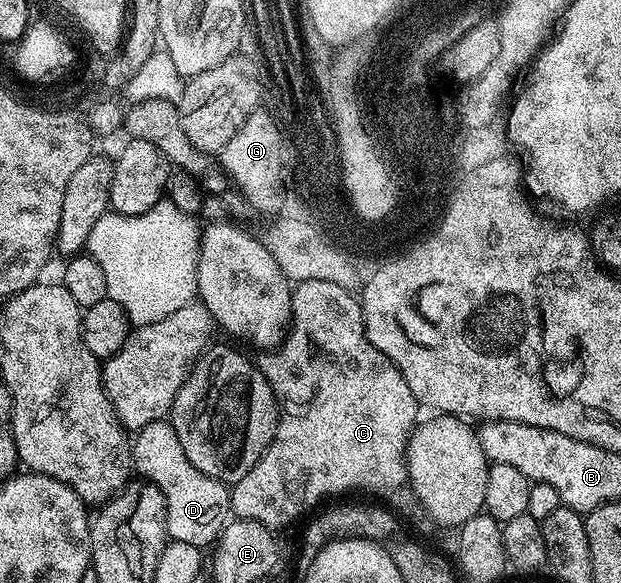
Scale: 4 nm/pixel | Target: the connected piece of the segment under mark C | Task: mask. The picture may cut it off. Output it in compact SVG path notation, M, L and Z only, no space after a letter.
M298 281L291 294L291 322L287 334L283 338L281 350L263 350L258 355L260 356L259 360L257 359L257 367L269 382L275 399L279 401L281 415L275 436L263 457L255 463L253 470L249 470L249 474L245 474L245 478L230 485L231 510L238 519L256 520L266 528L280 530L279 528L285 527L286 524L293 523L298 516L305 515L304 517L306 517L312 511L310 508L314 504L322 505L324 503L322 500L326 496L335 496L338 492L351 492L354 488L364 488L367 492L386 494L395 488L404 487L408 483L407 443L411 440L411 434L417 427L415 415L421 412L421 408L415 399L413 390L409 390L409 382L405 382L405 378L401 378L401 370L397 370L397 366L393 366L393 362L389 362L389 358L385 358L385 354L381 354L381 350L377 350L377 346L373 346L369 342L367 331L363 325L363 306L352 303L346 288L337 286L337 282Z

